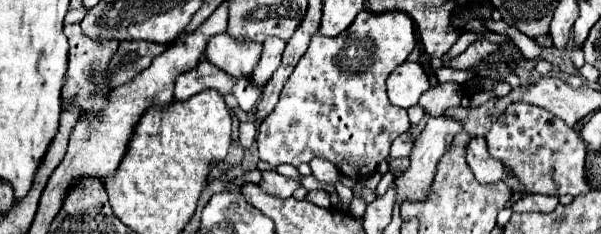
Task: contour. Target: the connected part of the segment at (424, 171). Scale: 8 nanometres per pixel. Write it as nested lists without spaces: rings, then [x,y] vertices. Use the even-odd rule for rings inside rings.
[[[446,114],[430,116],[426,128],[422,130],[422,134],[414,142],[414,150],[410,154],[410,168],[396,178],[396,184],[398,184],[398,198],[396,200],[398,202],[404,202],[404,200],[424,200],[426,198],[426,192],[428,192],[430,182],[434,178],[434,172],[436,172],[436,164],[448,152],[454,136],[458,132],[462,132],[462,122],[460,120],[450,118]]]

